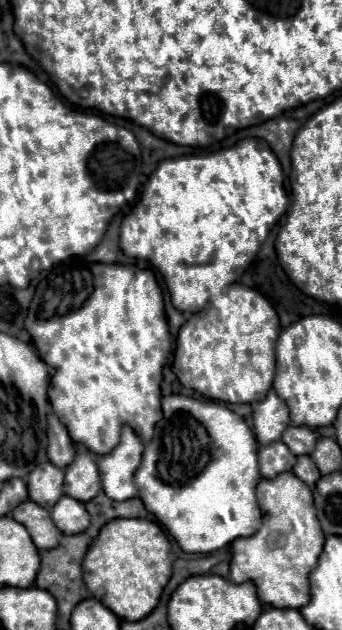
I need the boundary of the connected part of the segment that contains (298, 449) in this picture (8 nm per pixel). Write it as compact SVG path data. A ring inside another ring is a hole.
M289 426L281 440L289 446L289 450L293 450L295 456L311 454L317 442L317 432L307 426Z

